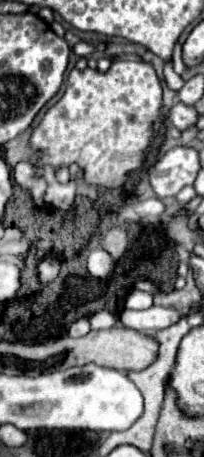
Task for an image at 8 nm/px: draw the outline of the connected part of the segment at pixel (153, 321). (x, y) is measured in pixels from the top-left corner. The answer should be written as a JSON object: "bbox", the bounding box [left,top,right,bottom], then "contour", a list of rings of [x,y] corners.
{"bbox":[118,306,180,334],"contour":[[[152,306],[148,310],[122,310],[118,320],[126,328],[132,328],[140,334],[150,334],[150,332],[156,332],[156,330],[170,326],[172,322],[176,322],[178,316],[180,316],[180,310]]]}

